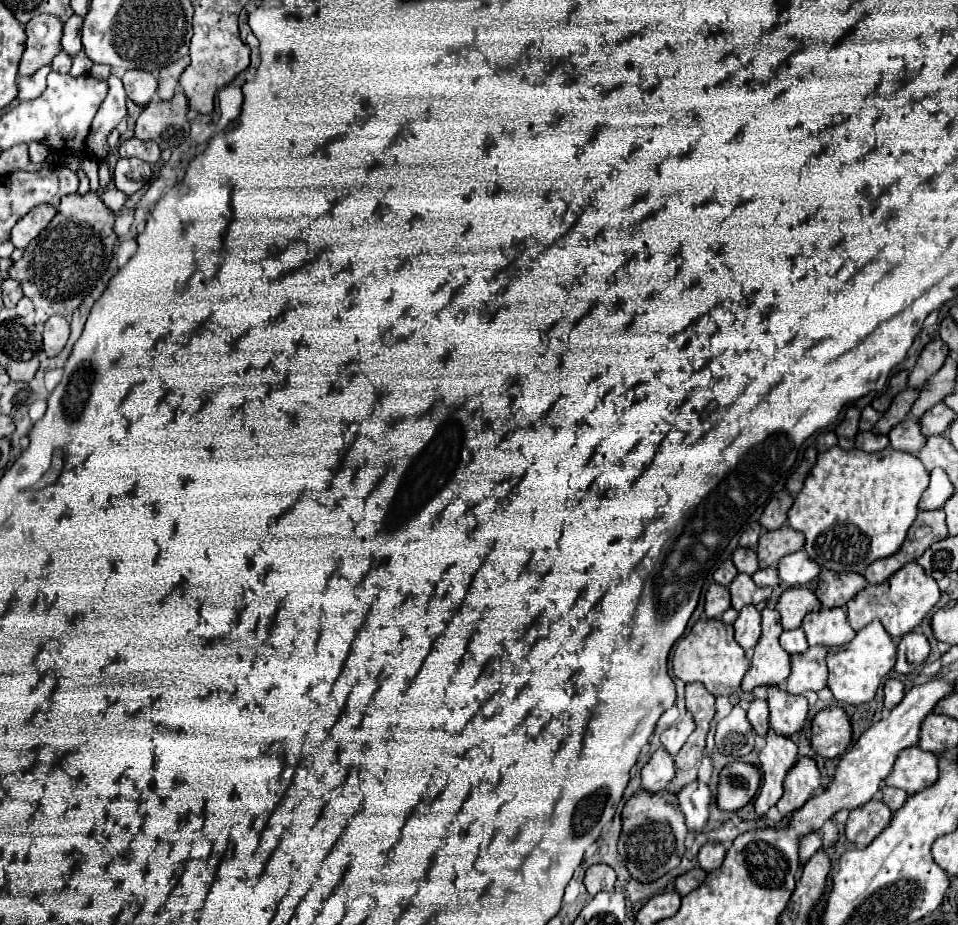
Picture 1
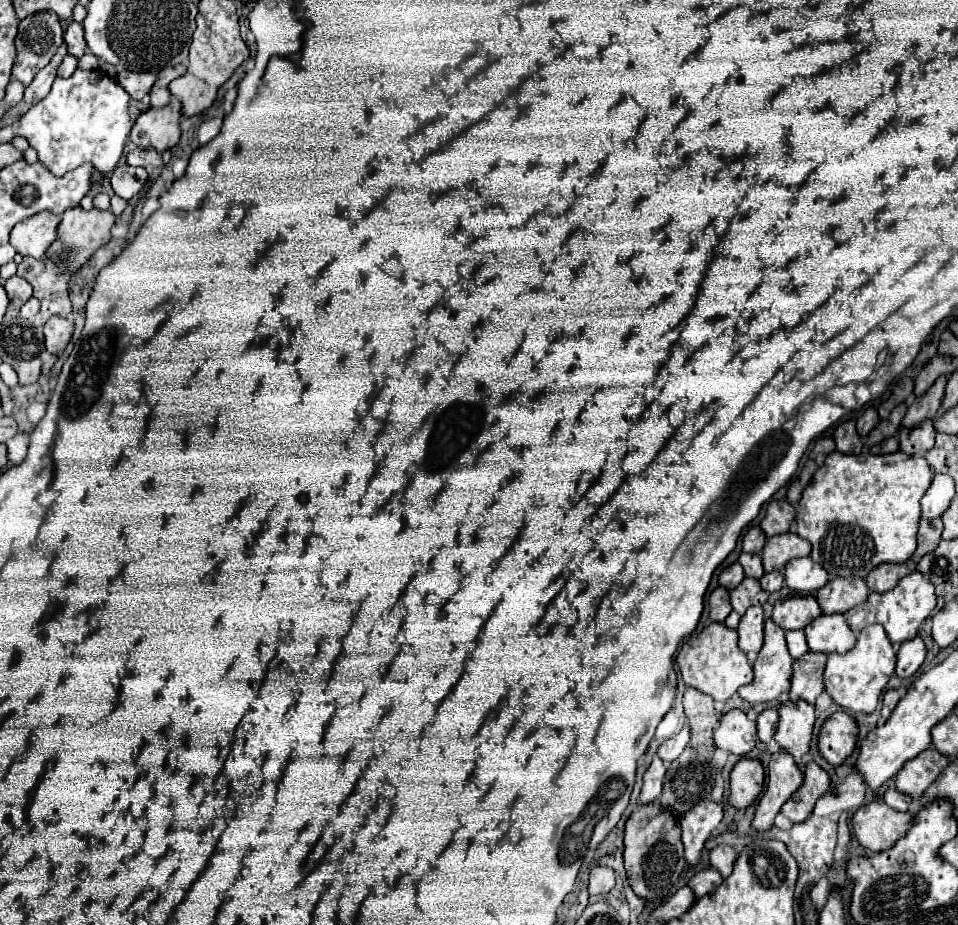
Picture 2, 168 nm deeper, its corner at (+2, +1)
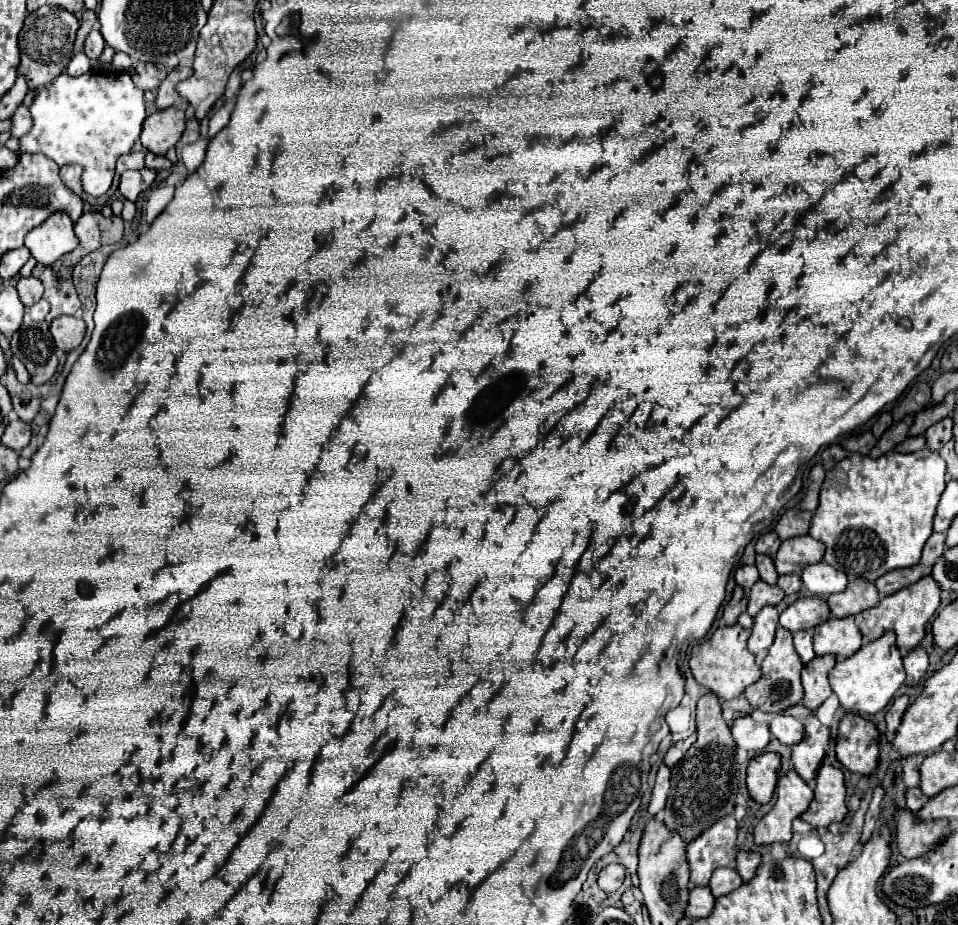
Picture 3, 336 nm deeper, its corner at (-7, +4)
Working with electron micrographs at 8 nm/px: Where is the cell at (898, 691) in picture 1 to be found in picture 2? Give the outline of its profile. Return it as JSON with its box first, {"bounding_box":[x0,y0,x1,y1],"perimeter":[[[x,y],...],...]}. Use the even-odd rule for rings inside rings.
{"bounding_box":[881,689,901,719],"perimeter":[[[889,689],[889,691],[883,695],[883,707],[881,707],[881,717],[883,717],[883,719],[887,719],[887,717],[891,715],[891,711],[897,707],[899,699],[901,699],[901,695],[899,695],[899,691],[895,691],[895,689]]]}

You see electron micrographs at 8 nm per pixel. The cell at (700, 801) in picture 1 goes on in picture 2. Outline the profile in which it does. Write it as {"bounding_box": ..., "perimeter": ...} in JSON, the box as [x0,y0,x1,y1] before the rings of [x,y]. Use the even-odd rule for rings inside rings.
{"bounding_box":[681,799,723,867],"perimeter":[[[711,799],[701,801],[685,817],[681,817],[683,847],[689,867],[697,867],[701,863],[701,851],[705,847],[705,841],[717,829],[721,819],[723,819],[723,807]]]}

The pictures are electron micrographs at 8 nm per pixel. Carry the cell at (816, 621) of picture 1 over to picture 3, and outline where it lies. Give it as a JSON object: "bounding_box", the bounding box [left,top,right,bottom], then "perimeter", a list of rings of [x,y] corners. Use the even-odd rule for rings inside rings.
{"bounding_box":[812,616,862,658],"perimeter":[[[852,616],[828,618],[824,624],[812,628],[812,636],[816,654],[836,654],[848,658],[862,646],[862,632]]]}

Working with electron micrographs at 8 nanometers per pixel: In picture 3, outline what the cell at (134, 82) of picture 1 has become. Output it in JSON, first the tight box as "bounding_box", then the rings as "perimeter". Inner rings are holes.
{"bounding_box":[130,62,166,90],"perimeter":[[[138,62],[130,70],[130,76],[140,90],[156,90],[160,86],[160,82],[166,78],[166,68],[162,64],[142,64],[142,62]]]}

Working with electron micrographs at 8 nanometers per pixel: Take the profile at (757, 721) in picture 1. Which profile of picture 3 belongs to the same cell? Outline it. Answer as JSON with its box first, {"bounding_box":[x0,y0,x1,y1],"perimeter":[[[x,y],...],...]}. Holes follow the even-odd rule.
{"bounding_box":[770,714,804,746],"perimeter":[[[778,714],[770,720],[770,732],[774,738],[780,740],[780,744],[790,746],[802,740],[804,736],[804,726],[800,720],[788,716],[788,714]]]}

